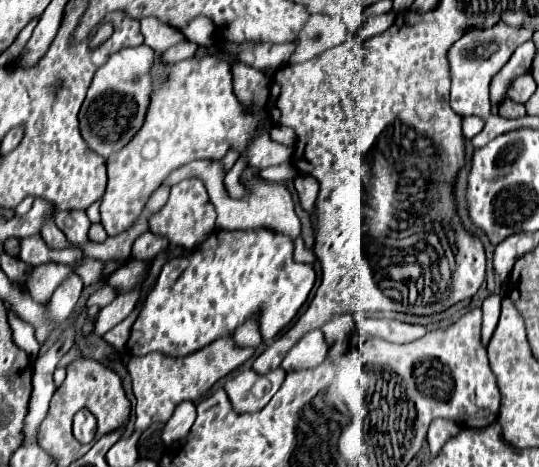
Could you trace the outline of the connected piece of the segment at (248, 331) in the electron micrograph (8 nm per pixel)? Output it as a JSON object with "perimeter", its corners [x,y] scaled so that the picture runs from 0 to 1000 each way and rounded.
{"perimeter":[[[456,687],[456,696],[449,696],[449,704],[434,709],[430,730],[438,743],[468,743],[475,747],[486,734],[486,722],[479,713],[479,696],[471,696],[471,687]]]}

